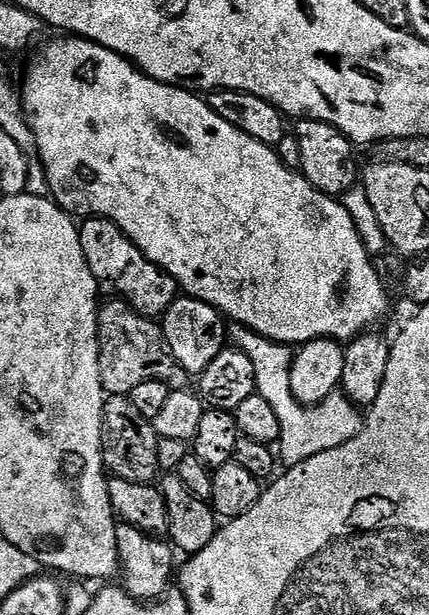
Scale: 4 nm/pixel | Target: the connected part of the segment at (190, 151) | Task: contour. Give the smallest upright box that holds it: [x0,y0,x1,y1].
[25,38,387,345]

